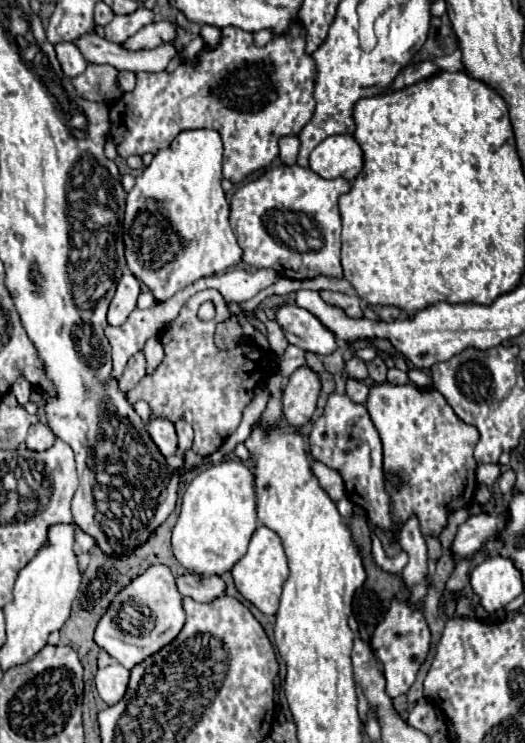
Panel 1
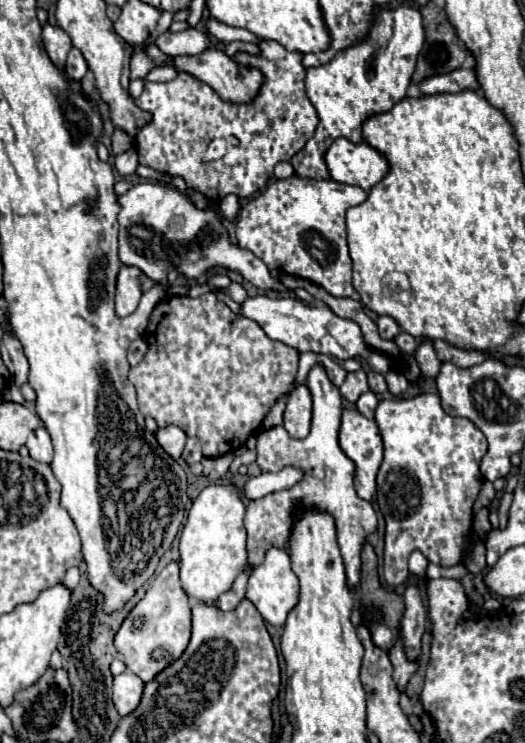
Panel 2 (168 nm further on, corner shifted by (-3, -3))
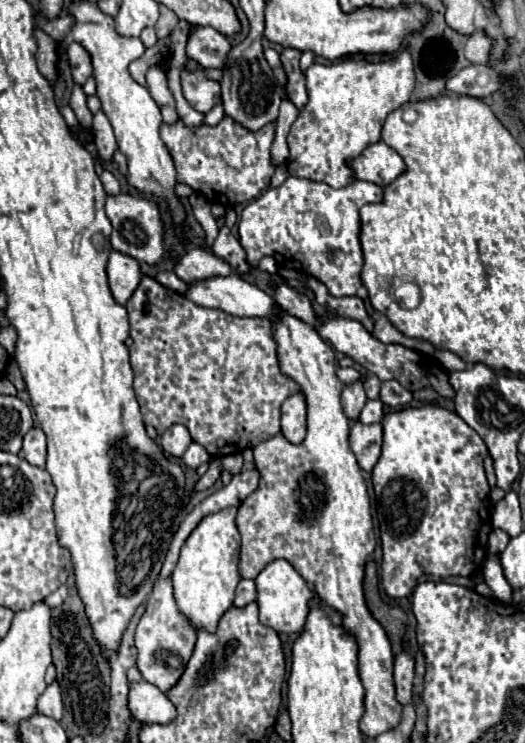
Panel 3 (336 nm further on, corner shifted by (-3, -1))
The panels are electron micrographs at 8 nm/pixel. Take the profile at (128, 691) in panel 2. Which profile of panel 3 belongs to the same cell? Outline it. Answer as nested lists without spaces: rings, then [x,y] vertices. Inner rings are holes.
[[[146,680],[130,682],[128,710],[138,722],[166,724],[176,716],[176,708],[166,698],[166,694]]]

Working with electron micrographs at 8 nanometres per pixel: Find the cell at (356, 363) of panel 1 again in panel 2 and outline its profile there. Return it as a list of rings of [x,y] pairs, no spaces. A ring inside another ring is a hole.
[[[358,370],[358,372],[350,372],[344,380],[344,384],[340,386],[340,392],[342,396],[350,402],[350,404],[356,404],[358,396],[362,392],[368,392],[368,382],[366,382],[366,372],[364,370]]]

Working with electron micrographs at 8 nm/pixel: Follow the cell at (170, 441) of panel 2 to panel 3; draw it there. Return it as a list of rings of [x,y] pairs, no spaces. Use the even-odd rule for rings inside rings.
[[[174,424],[172,428],[168,428],[164,434],[162,434],[162,448],[164,452],[168,452],[170,456],[176,456],[180,458],[186,450],[186,446],[192,442],[186,426],[180,426],[180,424]]]

